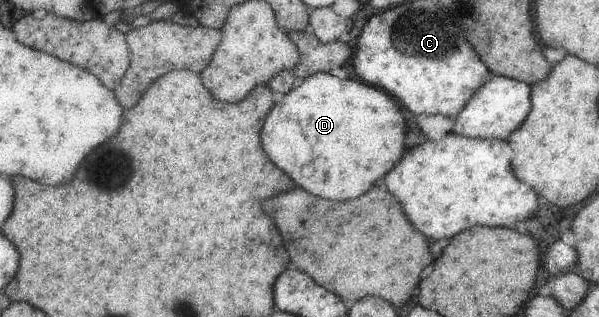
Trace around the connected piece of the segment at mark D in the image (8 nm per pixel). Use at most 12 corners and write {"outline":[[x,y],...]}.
{"outline":[[316,73],[268,116],[268,156],[316,196],[366,194],[405,155],[404,116]]}

